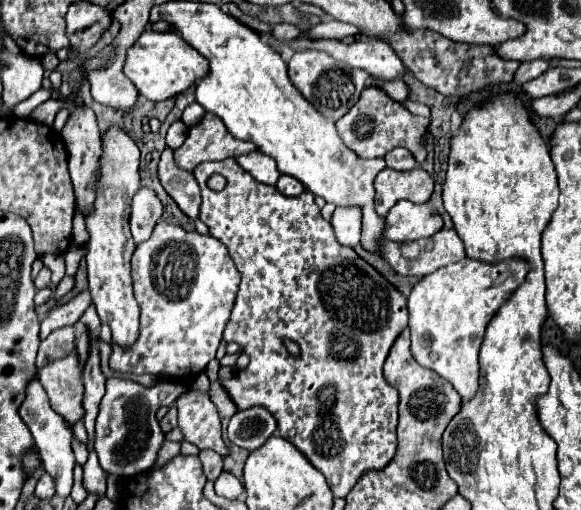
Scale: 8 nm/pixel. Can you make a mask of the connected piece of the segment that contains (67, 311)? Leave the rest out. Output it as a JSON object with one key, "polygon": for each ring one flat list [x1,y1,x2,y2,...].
{"polygon":[[84,290,82,294,78,294,76,298,72,298,70,302,56,306,54,310,50,310,46,314,46,318,40,322,40,340,44,340,52,330,64,328,64,326,72,326,80,320,82,312,90,306,90,292]]}

